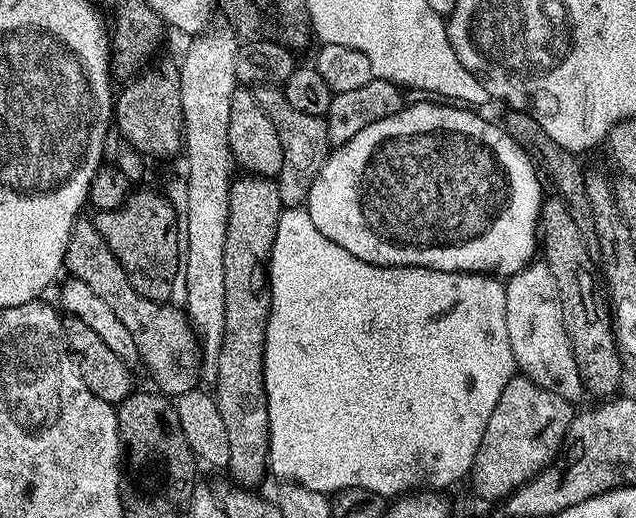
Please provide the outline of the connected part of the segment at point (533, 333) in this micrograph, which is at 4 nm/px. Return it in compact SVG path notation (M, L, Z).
M533 263L531 265L527 265L527 267L522 271L518 271L512 277L507 278L506 284L504 285L504 294L506 295L506 335L510 335L510 351L514 351L517 370L519 370L523 376L530 378L534 383L538 383L542 387L546 387L550 391L554 391L558 395L562 395L568 401L573 403L579 402L579 397L582 395L585 396L586 393L584 380L580 378L578 363L574 363L574 351L570 347L570 339L566 335L566 327L562 327L562 303L560 302L560 296L558 295L558 283L554 279L554 275L550 271L548 264Z

